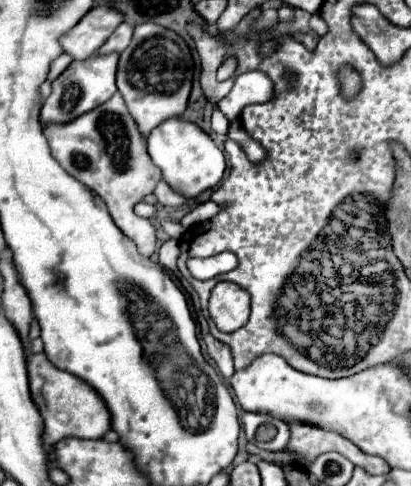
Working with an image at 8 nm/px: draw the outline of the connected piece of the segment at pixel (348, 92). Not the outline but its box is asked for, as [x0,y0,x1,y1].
[339,66,363,98]

